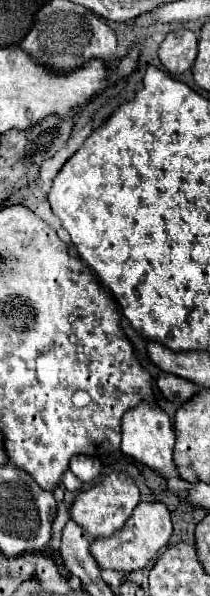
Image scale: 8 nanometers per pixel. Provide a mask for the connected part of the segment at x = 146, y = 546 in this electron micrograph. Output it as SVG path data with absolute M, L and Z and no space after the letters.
M139 503L131 519L125 523L121 531L117 531L117 535L111 535L109 539L93 541L91 555L95 557L101 569L131 573L143 569L151 559L155 559L165 549L171 533L173 533L173 525L171 525L169 509L163 503Z

